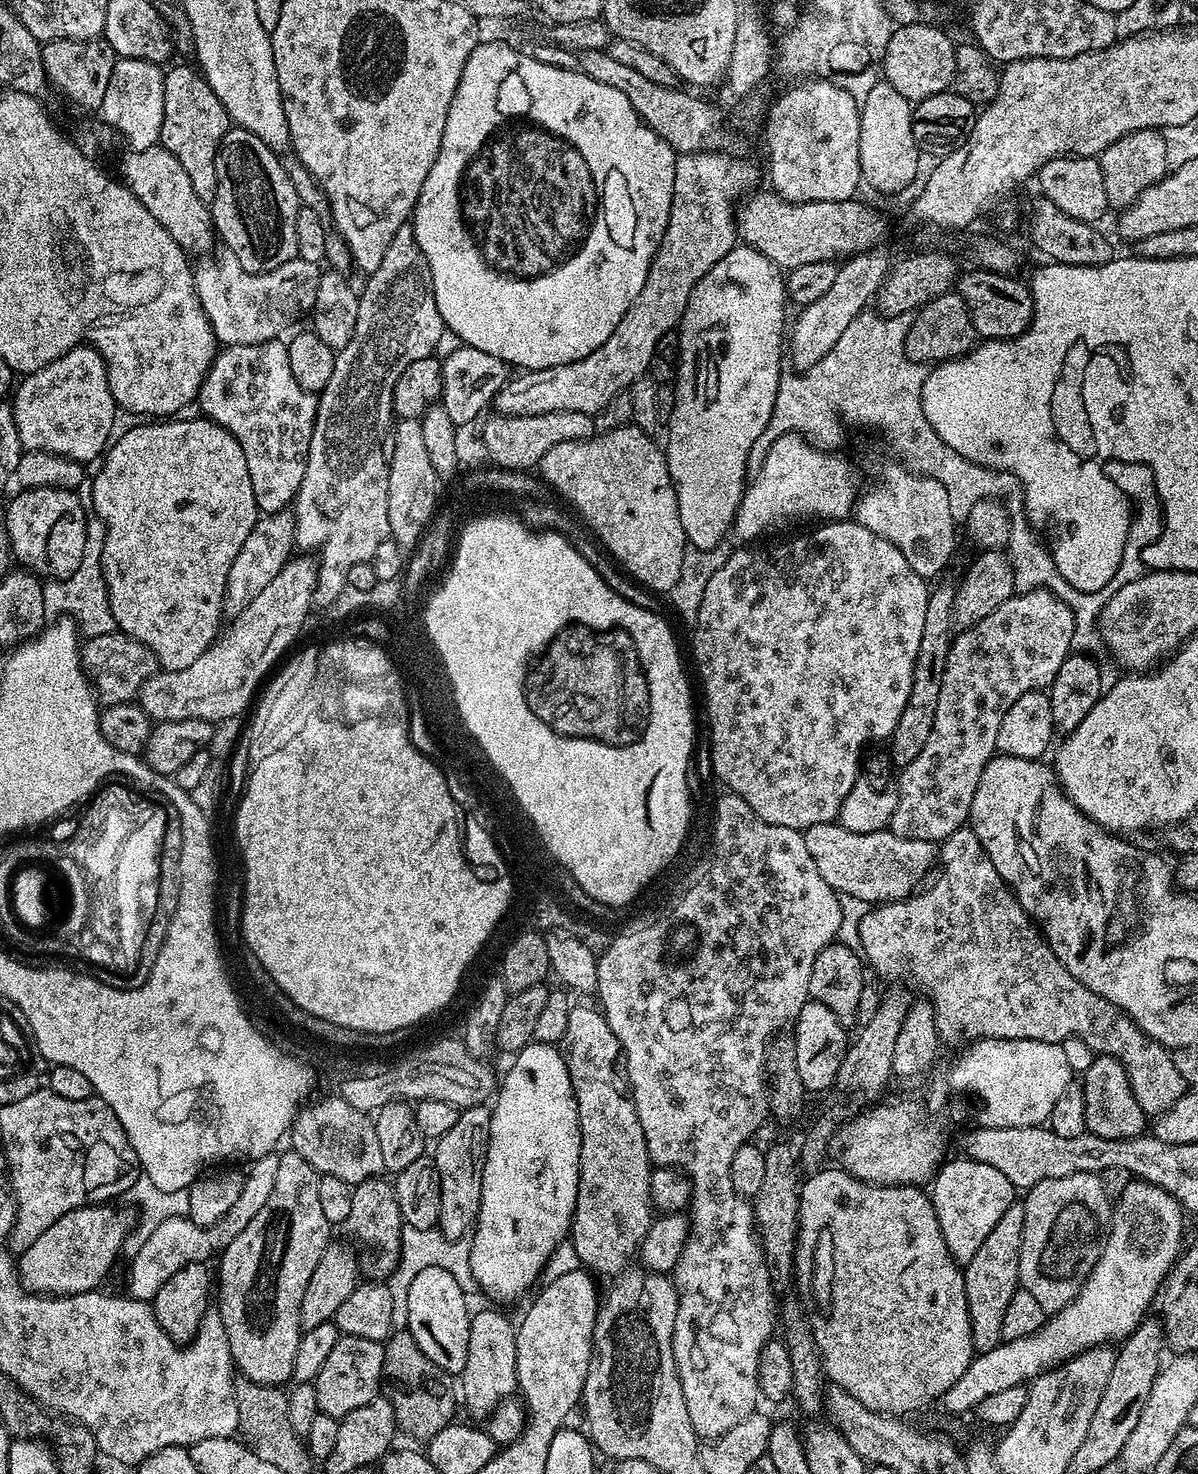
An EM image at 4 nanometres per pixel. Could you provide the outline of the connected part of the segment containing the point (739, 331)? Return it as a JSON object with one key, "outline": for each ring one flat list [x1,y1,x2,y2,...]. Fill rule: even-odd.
{"outline":[[747,246,731,248,722,258,700,279,698,286,690,294,690,302,686,306,684,316,680,319,678,331,680,334,680,369,676,372,674,387,676,389,676,401,674,402,674,414,666,426,669,444,666,444,666,455,668,457,668,469,670,478,676,487,678,498,678,510,682,518,684,533,689,545,696,550,715,549,720,544,719,540,724,535,729,535,730,529,736,523,736,511,740,505,740,499,744,496,746,487,746,473,748,470,748,455,758,442,762,430,770,422,770,414,774,412,774,402,778,394,780,377,780,355,785,355,786,348,786,320,784,324,784,304,786,305,785,277,782,270,770,258,762,255,758,249]]}

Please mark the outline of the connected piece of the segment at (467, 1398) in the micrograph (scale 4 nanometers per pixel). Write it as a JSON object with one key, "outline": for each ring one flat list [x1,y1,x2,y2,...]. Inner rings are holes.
{"outline":[[484,1308,481,1312,473,1311,471,1318,470,1342,466,1346,466,1366,458,1373,458,1380,460,1380,458,1392,462,1397,463,1407,464,1404,468,1407,470,1415,486,1418,506,1398,517,1395,517,1325,513,1321,511,1324,502,1313,495,1312,492,1308]]}

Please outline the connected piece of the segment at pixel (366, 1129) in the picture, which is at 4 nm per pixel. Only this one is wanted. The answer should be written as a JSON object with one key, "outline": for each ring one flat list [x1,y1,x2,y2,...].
{"outline":[[333,1094,316,1102,309,1101,303,1105,293,1120,288,1134,291,1149,309,1162,310,1166,320,1175,341,1178,350,1185,360,1184,371,1176,381,1175,385,1169,382,1152,379,1149,378,1132,371,1115,350,1107,341,1096]]}

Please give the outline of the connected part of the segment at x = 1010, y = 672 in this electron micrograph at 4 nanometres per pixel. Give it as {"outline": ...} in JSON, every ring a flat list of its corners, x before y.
{"outline":[[1046,588,1033,592,1014,594,994,614,986,614,982,622,963,629,953,639,946,670,942,674,942,691,938,697,938,710,934,714,934,730,922,754,907,764,898,783,898,806,892,815,890,831,902,838,942,842,950,834,969,823,970,806,974,802,974,790,982,778,982,770,997,755,998,726,1006,718,1006,710,1022,698,1022,694,1051,688,1062,662,1073,651,1072,639,1076,633,1076,619,1072,608]]}

